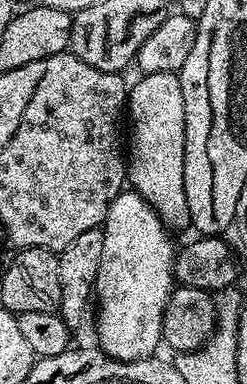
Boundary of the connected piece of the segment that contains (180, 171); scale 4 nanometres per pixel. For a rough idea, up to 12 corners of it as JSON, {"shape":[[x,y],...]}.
{"shape":[[178,73],[129,90],[126,181],[168,231],[191,226]]}

